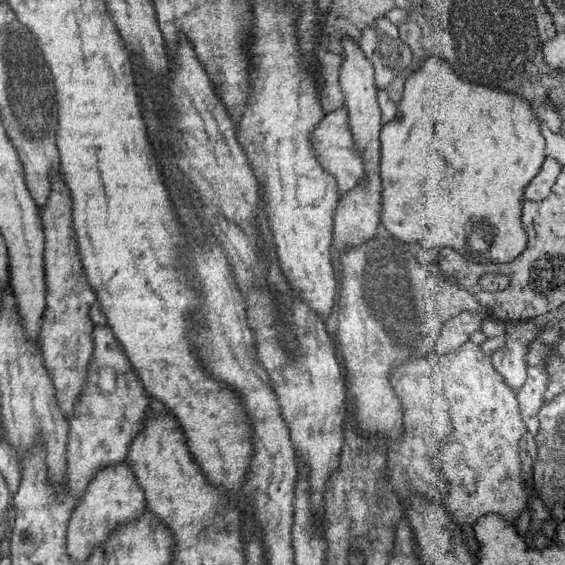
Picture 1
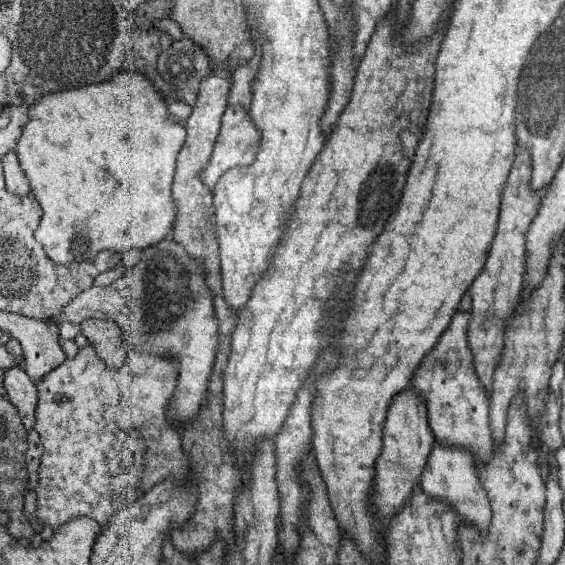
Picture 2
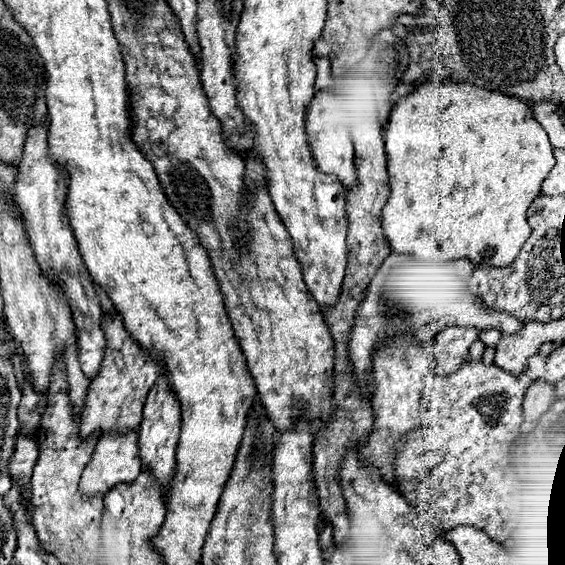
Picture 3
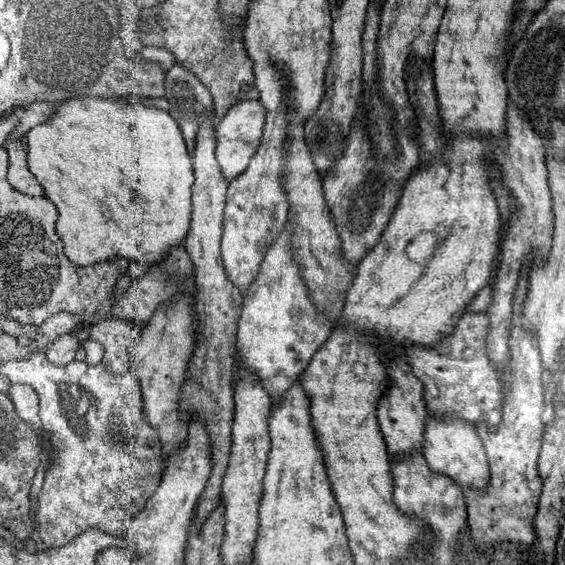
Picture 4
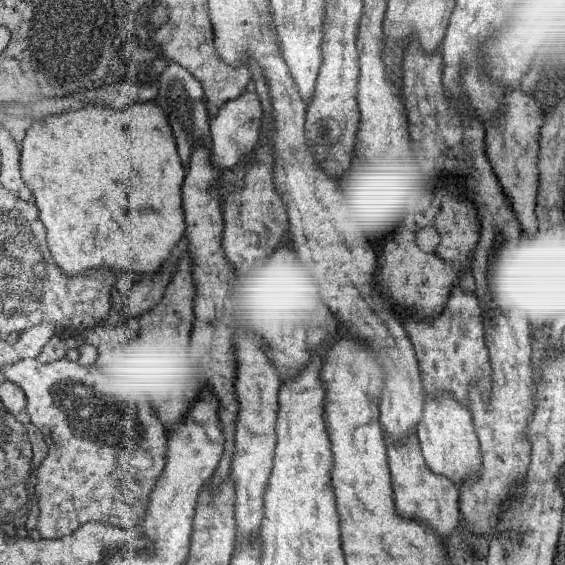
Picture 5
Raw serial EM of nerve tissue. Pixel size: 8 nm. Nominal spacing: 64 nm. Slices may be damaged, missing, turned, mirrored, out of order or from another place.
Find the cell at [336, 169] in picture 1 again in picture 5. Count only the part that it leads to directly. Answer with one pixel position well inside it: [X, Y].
[235, 132]

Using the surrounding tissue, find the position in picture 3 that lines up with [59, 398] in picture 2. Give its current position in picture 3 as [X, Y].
[496, 404]

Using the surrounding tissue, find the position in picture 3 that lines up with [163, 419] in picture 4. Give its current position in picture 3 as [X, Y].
[389, 421]

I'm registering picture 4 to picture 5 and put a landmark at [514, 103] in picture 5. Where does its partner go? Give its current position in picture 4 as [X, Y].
[507, 103]

